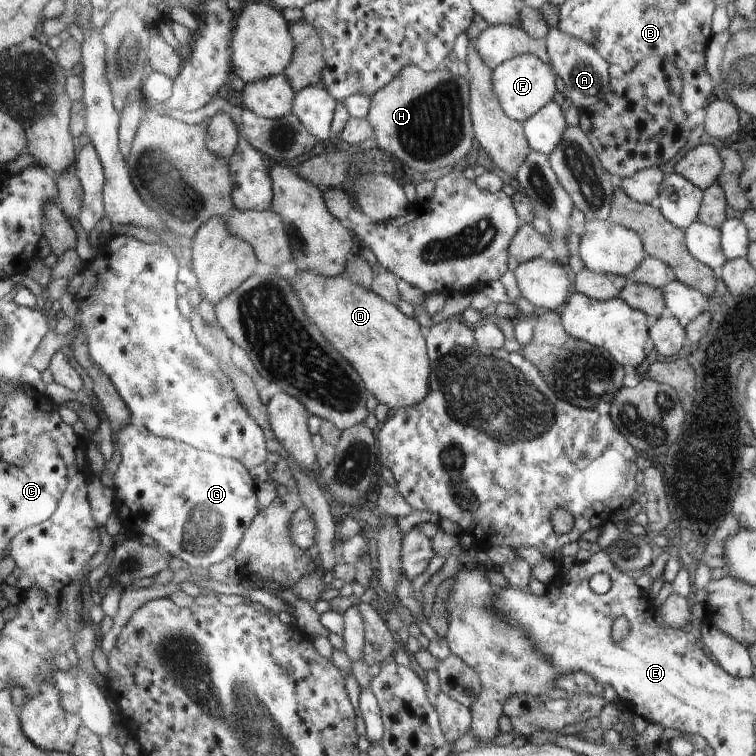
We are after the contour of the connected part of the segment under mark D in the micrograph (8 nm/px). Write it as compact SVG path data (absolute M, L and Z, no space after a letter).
M297 270L292 276L294 290L302 294L302 302L306 302L306 310L310 310L310 318L326 330L326 338L342 350L343 356L357 370L365 383L366 390L392 410L416 406L422 402L429 392L429 373L432 369L429 362L428 344L420 332L420 325L415 318L402 314L398 308L392 306L386 299L374 294L371 288L356 286L343 272L339 276L322 277L312 270Z

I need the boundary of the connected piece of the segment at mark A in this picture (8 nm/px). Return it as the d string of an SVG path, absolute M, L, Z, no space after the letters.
M549 28L544 39L547 46L549 64L552 70L560 76L560 83L563 86L567 104L574 105L579 110L589 108L596 101L604 98L604 94L609 90L610 75L608 74L609 63L590 42L584 42L576 36L564 34L560 28Z

